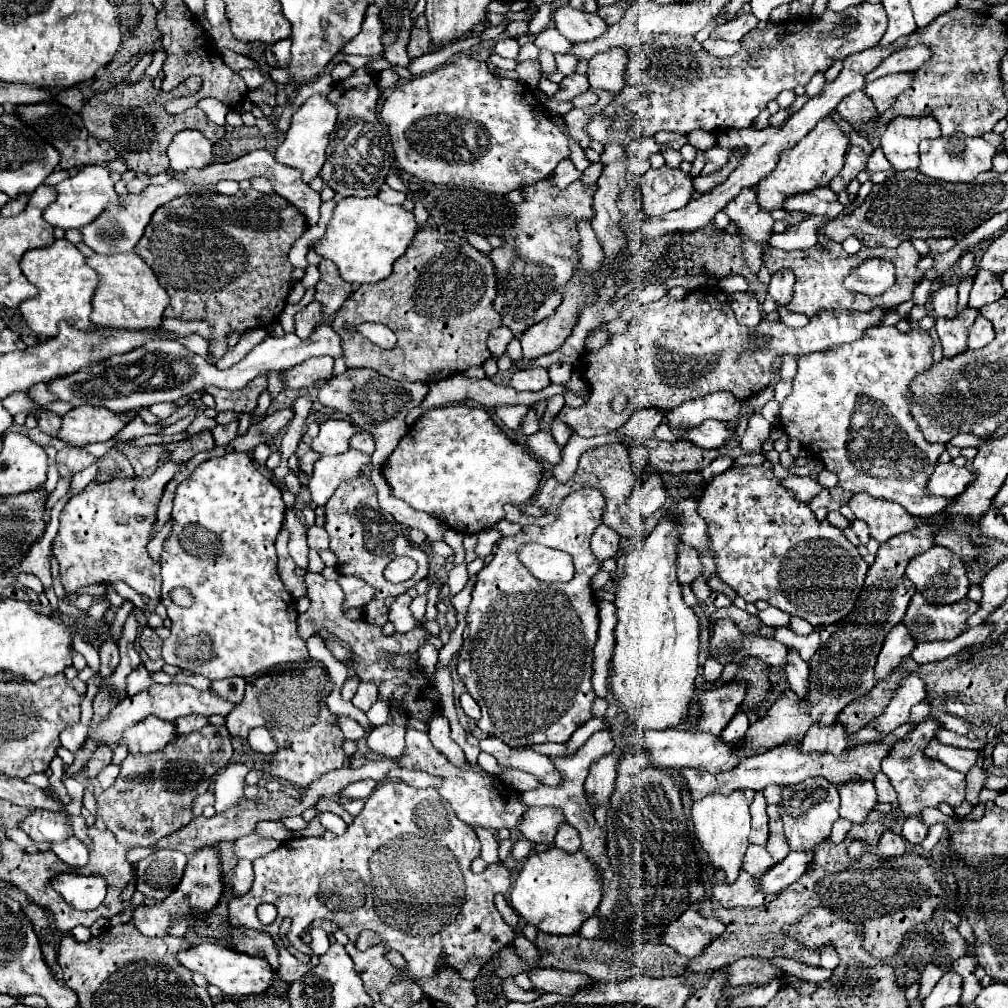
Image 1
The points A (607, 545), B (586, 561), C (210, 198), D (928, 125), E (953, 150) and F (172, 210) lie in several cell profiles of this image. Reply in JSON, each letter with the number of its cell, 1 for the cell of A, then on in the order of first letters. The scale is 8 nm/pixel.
{"A":1,"B":2,"C":3,"D":4,"E":5,"F":3}

